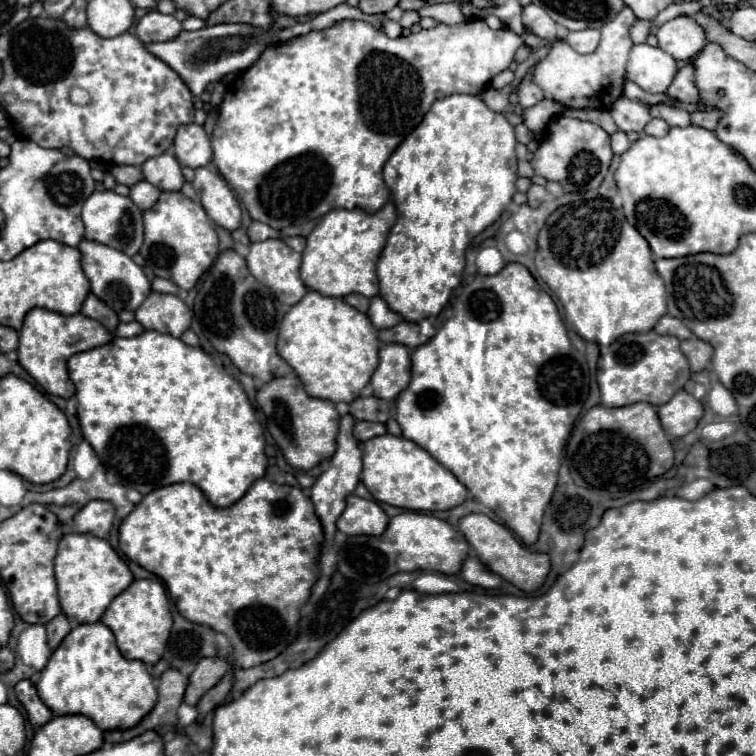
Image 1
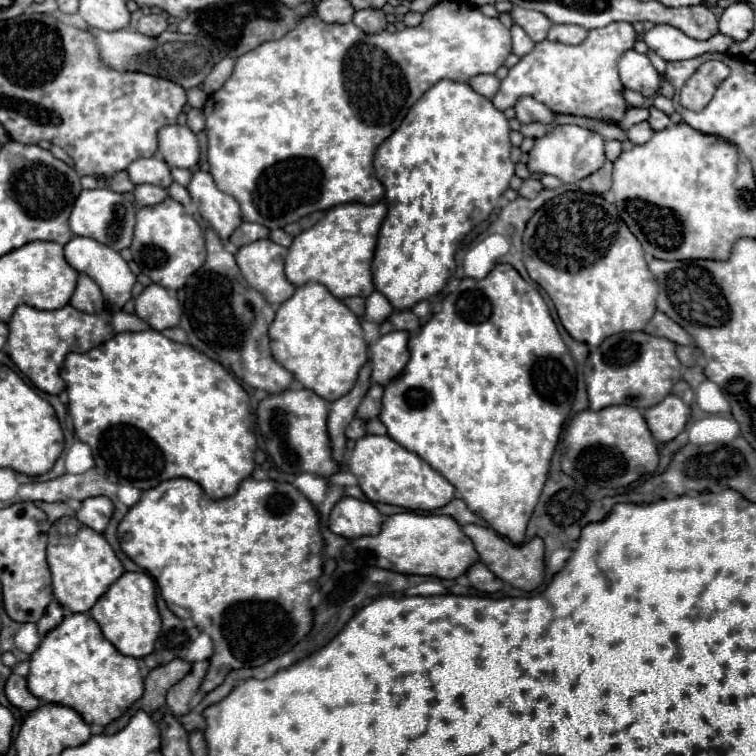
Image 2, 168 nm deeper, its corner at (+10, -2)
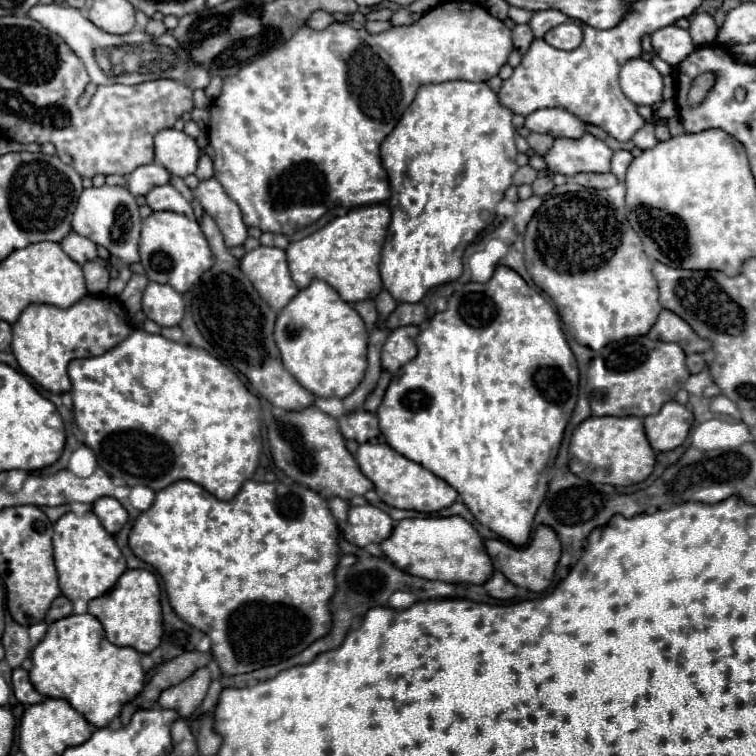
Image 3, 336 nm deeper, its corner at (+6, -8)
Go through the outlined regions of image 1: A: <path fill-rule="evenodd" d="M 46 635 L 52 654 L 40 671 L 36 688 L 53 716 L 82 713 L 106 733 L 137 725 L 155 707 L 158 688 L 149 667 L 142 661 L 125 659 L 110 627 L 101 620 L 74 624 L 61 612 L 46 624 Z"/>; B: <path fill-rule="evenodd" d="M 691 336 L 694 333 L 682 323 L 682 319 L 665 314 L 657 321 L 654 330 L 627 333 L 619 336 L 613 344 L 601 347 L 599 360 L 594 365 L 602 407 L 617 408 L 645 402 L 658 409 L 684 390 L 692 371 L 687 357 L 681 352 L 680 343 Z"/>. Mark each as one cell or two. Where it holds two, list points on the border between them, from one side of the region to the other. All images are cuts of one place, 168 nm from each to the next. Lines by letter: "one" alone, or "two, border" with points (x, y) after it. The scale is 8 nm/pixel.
A: two, border (74, 624), (64, 637), (53, 650)
B: two, border (654, 330), (659, 334), (671, 335), (680, 340)

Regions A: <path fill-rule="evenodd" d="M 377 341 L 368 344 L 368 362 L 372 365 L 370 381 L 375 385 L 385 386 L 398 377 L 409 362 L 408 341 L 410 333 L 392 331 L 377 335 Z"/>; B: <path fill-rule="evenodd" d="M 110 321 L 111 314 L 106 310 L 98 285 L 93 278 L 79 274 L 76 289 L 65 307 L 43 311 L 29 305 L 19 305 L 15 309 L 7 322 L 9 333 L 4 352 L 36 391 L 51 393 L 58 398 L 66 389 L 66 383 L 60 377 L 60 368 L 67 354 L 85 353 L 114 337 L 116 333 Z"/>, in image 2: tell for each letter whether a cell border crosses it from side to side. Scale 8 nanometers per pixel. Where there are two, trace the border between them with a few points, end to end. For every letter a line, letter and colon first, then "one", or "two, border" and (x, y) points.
A: one
B: two, border (68, 304), (78, 310), (89, 313), (98, 313), (106, 310)

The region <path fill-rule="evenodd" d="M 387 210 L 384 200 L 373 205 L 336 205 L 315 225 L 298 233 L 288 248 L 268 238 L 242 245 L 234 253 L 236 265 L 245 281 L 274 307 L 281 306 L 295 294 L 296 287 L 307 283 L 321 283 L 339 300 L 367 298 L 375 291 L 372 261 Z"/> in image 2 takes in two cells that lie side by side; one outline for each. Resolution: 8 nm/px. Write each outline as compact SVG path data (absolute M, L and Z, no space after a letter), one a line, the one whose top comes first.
M384 200L373 205L346 203L326 210L324 217L312 227L296 235L288 247L284 273L295 287L321 283L333 297L367 298L375 291L372 261L378 233L387 214Z
M268 238L242 245L234 253L245 281L274 307L285 303L296 290L284 273L286 254L288 248Z

